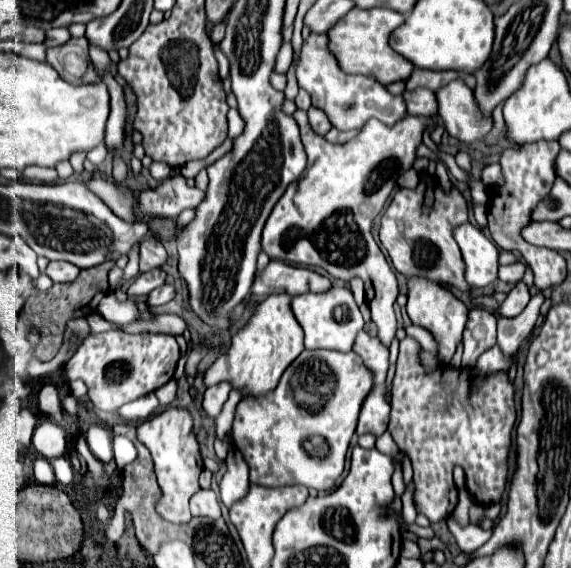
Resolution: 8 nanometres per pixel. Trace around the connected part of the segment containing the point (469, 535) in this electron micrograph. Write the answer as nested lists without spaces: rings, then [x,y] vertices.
[[[449,518],[447,524],[449,524],[449,532],[455,536],[455,540],[457,540],[457,544],[459,544],[459,548],[461,548],[463,552],[473,552],[473,550],[477,550],[477,548],[483,546],[483,542],[487,542],[489,536],[493,534],[493,529],[481,530],[481,528],[477,528],[475,524],[469,524],[469,526],[463,528],[463,526],[459,526],[453,518]]]

